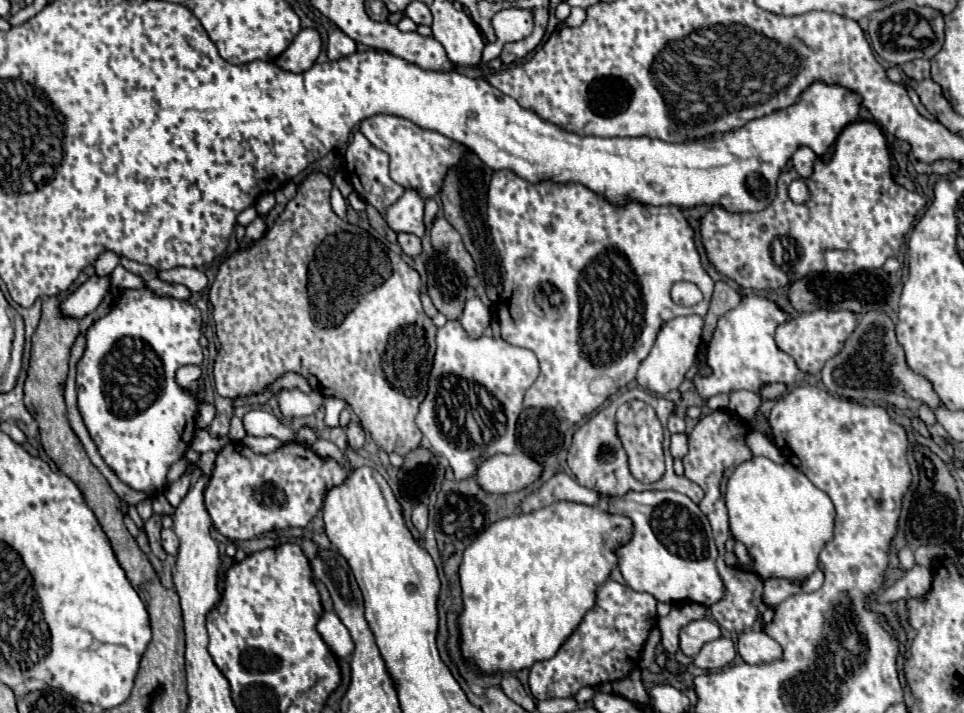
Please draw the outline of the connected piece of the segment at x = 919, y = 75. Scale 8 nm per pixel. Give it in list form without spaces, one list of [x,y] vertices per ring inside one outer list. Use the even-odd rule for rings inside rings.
[[[910,60],[908,64],[902,66],[902,70],[906,72],[908,78],[912,78],[916,82],[930,78],[930,62],[928,60]]]

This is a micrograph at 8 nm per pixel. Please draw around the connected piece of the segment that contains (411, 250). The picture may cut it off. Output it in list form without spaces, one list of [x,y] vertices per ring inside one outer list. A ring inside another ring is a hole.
[[[398,234],[398,244],[402,246],[404,254],[408,256],[418,256],[422,252],[422,242],[414,234]]]

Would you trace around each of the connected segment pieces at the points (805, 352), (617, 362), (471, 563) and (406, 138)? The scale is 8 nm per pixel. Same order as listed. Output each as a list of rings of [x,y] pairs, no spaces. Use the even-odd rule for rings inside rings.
[[[816,308],[812,312],[802,312],[798,316],[792,316],[792,320],[780,324],[776,328],[774,340],[776,340],[778,350],[792,356],[796,366],[802,372],[818,374],[818,372],[822,372],[824,364],[844,348],[846,340],[850,338],[850,334],[854,332],[856,326],[858,326],[858,314],[854,314],[850,310],[832,312],[826,308]]]
[[[498,170],[492,174],[490,180],[490,190],[488,190],[488,212],[486,212],[486,222],[492,234],[492,240],[498,248],[498,254],[502,258],[503,269],[503,291],[508,292],[508,296],[504,300],[500,300],[498,306],[498,320],[502,326],[502,338],[514,346],[522,346],[522,348],[530,348],[538,360],[540,360],[540,376],[536,378],[536,382],[528,388],[526,396],[524,396],[524,406],[528,408],[550,408],[556,412],[556,416],[560,420],[568,420],[572,424],[580,422],[584,416],[592,414],[610,394],[614,394],[618,388],[624,388],[628,382],[632,382],[636,378],[636,362],[642,362],[644,356],[650,354],[650,348],[656,340],[656,334],[662,326],[662,318],[666,316],[666,320],[678,318],[678,316],[686,316],[686,314],[698,314],[704,316],[708,306],[710,306],[710,298],[712,298],[712,290],[714,290],[714,280],[708,276],[708,272],[702,268],[700,262],[700,254],[696,250],[694,244],[694,230],[690,228],[690,224],[686,222],[686,218],[682,216],[680,208],[676,206],[642,206],[642,204],[626,204],[624,208],[618,208],[610,202],[606,202],[604,198],[596,196],[592,190],[580,186],[580,184],[552,184],[552,182],[540,182],[540,184],[528,184],[526,180],[522,180],[520,176],[508,172],[508,170]],[[676,282],[694,282],[698,284],[700,292],[704,294],[704,300],[692,308],[684,308],[672,302],[670,298],[670,288]],[[594,378],[602,380],[600,382],[600,392],[594,394]]]
[[[554,502],[546,508],[534,510],[530,514],[516,514],[510,518],[504,518],[496,524],[492,524],[482,536],[478,536],[462,556],[460,564],[460,588],[462,588],[462,612],[458,616],[458,628],[460,628],[460,650],[462,656],[474,664],[482,674],[496,674],[496,672],[518,672],[524,668],[530,668],[534,662],[552,658],[558,648],[564,644],[564,640],[576,630],[580,620],[584,618],[584,612],[592,608],[596,602],[596,588],[604,580],[610,578],[610,570],[616,566],[616,544],[624,544],[628,540],[628,532],[632,532],[632,524],[628,524],[626,516],[612,516],[610,512],[602,512],[598,506],[586,506],[576,502]]]
[[[376,114],[366,118],[360,124],[360,132],[380,150],[390,156],[390,176],[404,188],[416,188],[420,196],[432,198],[440,192],[440,180],[444,180],[444,172],[448,164],[456,164],[460,156],[464,156],[466,148],[450,138],[438,138],[438,132],[424,130],[406,118],[396,118],[390,114]]]

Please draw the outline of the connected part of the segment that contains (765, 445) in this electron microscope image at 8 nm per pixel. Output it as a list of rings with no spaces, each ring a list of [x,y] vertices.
[[[751,430],[746,436],[746,444],[753,455],[765,456],[776,463],[784,463],[786,461],[786,458],[784,458],[776,445],[759,431]]]

